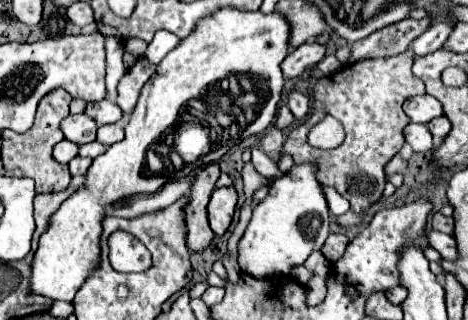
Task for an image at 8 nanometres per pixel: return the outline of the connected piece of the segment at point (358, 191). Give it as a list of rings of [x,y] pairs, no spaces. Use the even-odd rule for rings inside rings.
[[[406,50],[398,56],[390,58],[374,58],[344,66],[334,76],[326,76],[314,86],[314,112],[304,124],[294,128],[282,148],[282,152],[290,154],[294,162],[314,160],[318,164],[318,180],[324,186],[332,186],[350,200],[352,210],[344,216],[338,216],[342,226],[354,226],[360,222],[362,212],[374,204],[384,190],[386,176],[384,166],[400,152],[404,146],[402,128],[410,122],[402,112],[402,104],[408,96],[426,94],[424,82],[420,82],[412,74],[412,50]],[[322,116],[334,116],[340,120],[346,132],[346,140],[334,150],[318,150],[308,144],[308,132],[314,124],[322,120]]]

